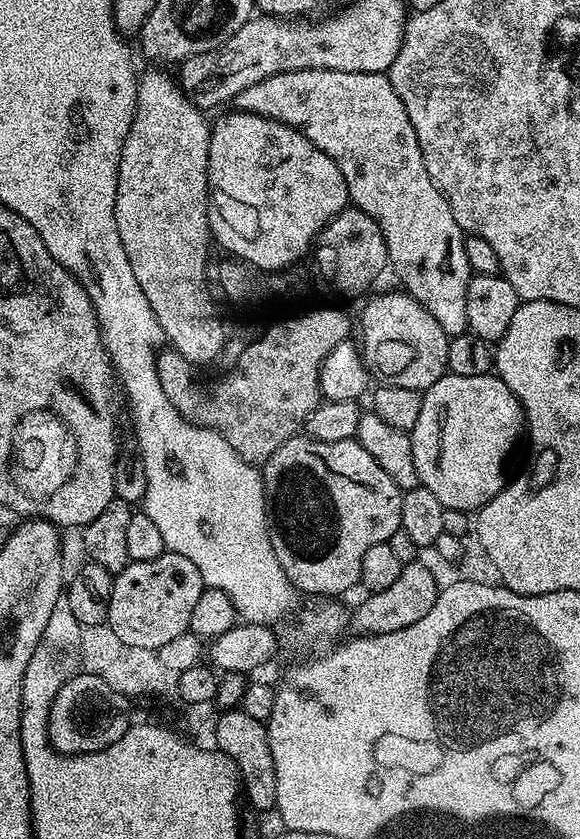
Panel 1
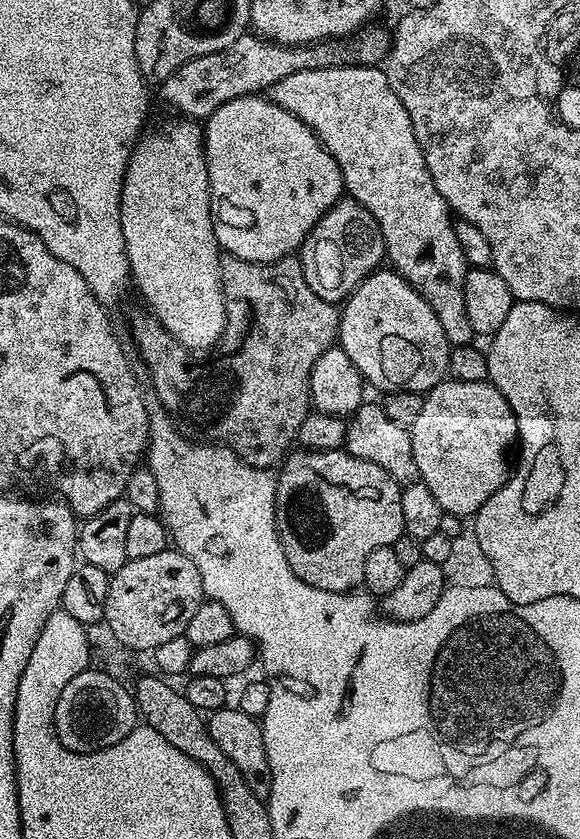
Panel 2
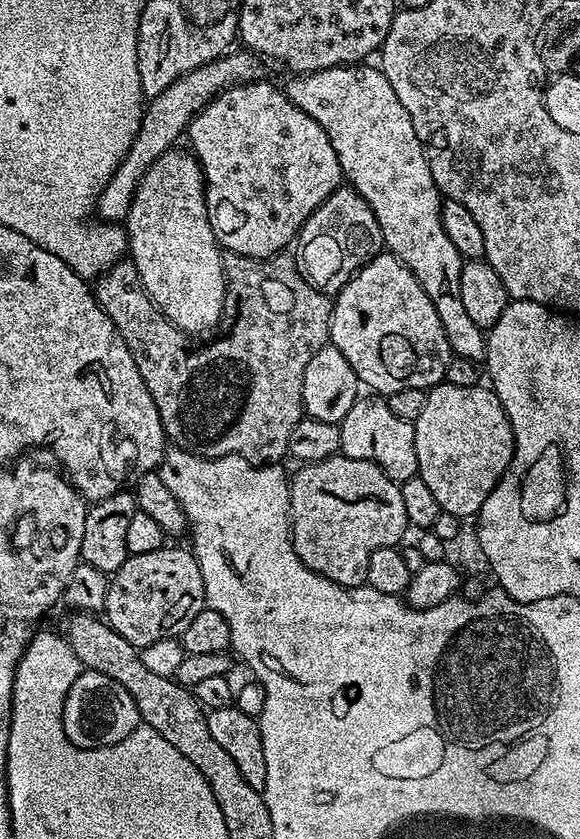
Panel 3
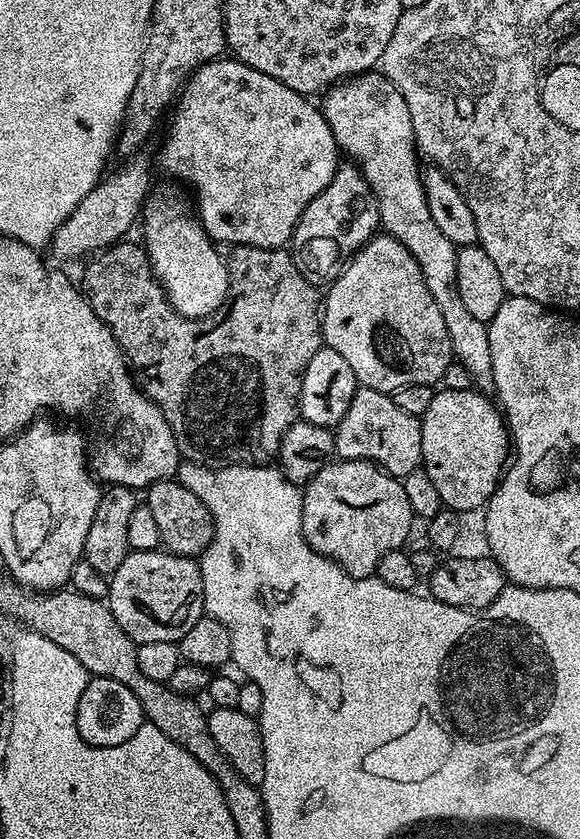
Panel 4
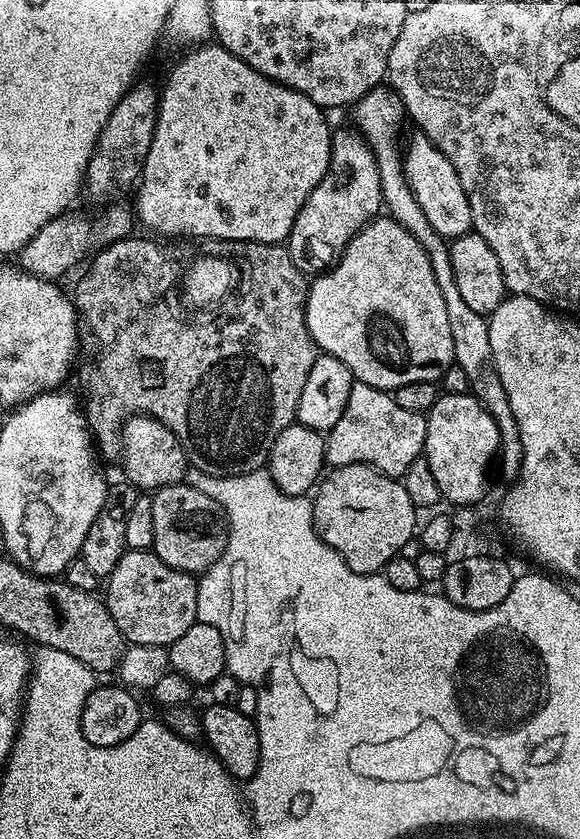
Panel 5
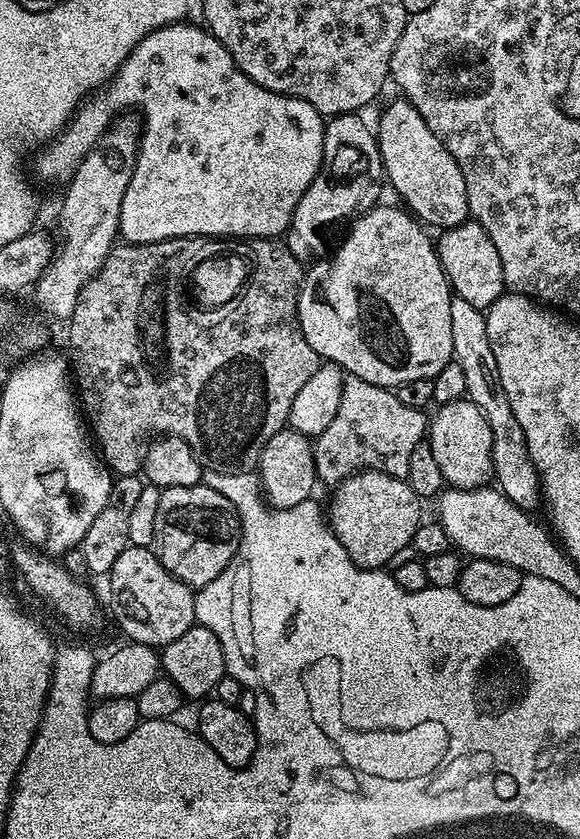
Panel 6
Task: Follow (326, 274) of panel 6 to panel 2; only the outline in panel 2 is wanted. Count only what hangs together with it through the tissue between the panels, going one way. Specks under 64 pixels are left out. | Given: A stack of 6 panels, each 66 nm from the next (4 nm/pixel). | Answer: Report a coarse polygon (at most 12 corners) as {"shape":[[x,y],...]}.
{"shape":[[395,270],[340,308],[338,347],[381,393],[448,376],[442,322]]}

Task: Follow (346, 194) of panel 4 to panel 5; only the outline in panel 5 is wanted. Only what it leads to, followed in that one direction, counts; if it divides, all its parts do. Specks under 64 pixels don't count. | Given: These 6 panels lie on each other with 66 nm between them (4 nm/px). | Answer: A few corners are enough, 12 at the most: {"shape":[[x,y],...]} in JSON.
{"shape":[[351,127],[286,241],[305,274],[331,268],[382,212],[380,167]]}

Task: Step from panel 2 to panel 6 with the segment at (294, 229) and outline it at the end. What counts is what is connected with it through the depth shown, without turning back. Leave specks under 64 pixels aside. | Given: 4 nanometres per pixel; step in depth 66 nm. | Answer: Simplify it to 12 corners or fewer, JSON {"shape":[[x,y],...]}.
{"shape":[[199,23],[142,38],[39,149],[67,182],[118,110],[119,235],[280,238],[325,117]]}

